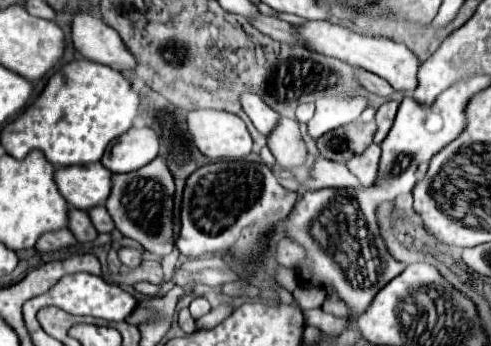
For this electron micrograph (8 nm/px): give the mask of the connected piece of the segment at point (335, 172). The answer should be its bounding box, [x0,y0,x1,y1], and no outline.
[304,157,360,189]

